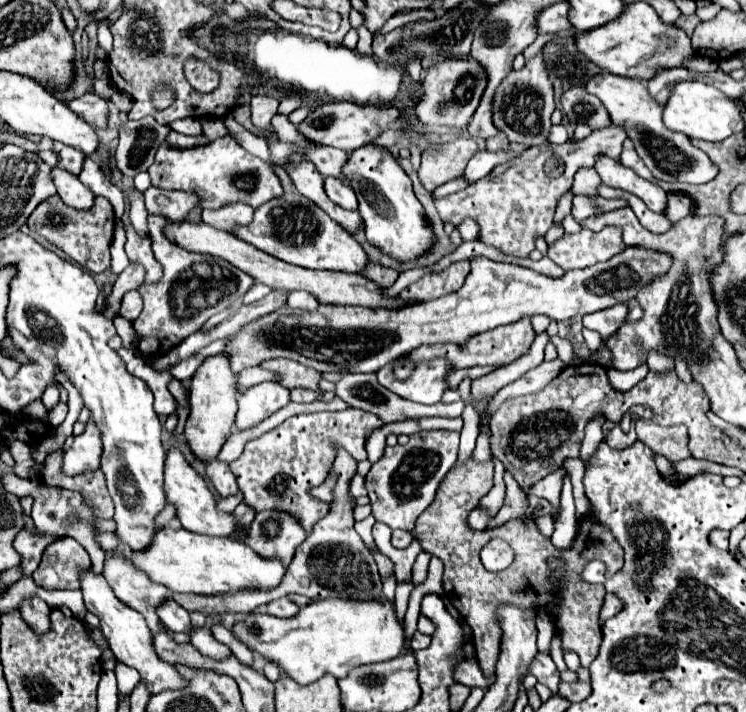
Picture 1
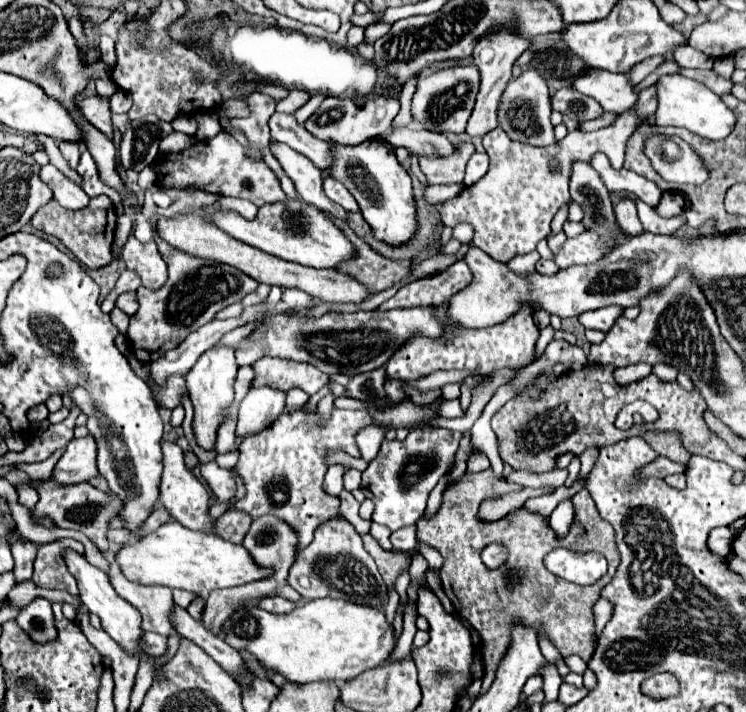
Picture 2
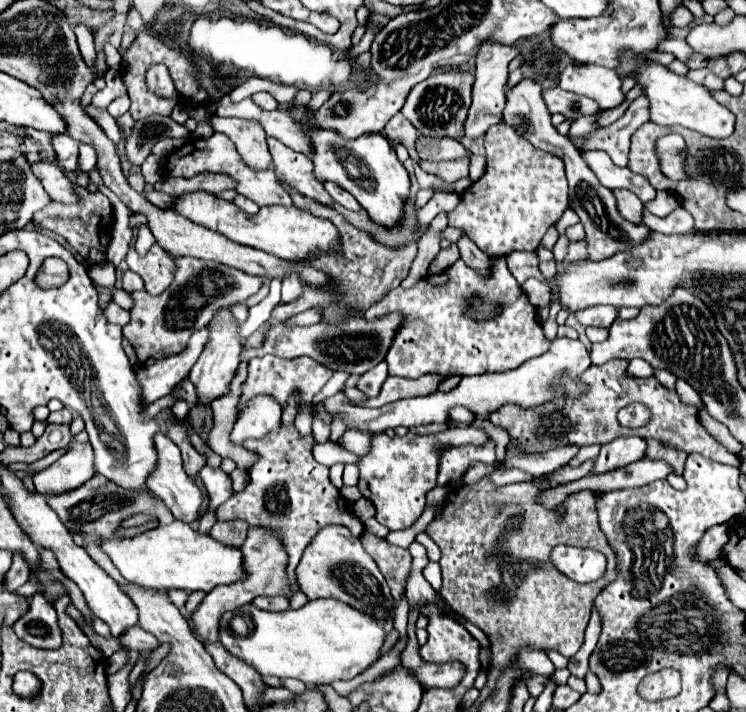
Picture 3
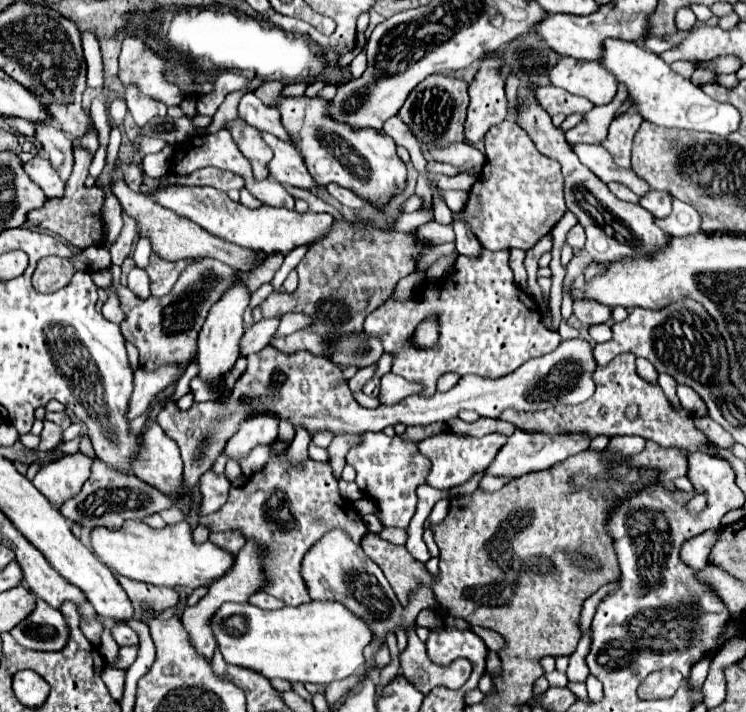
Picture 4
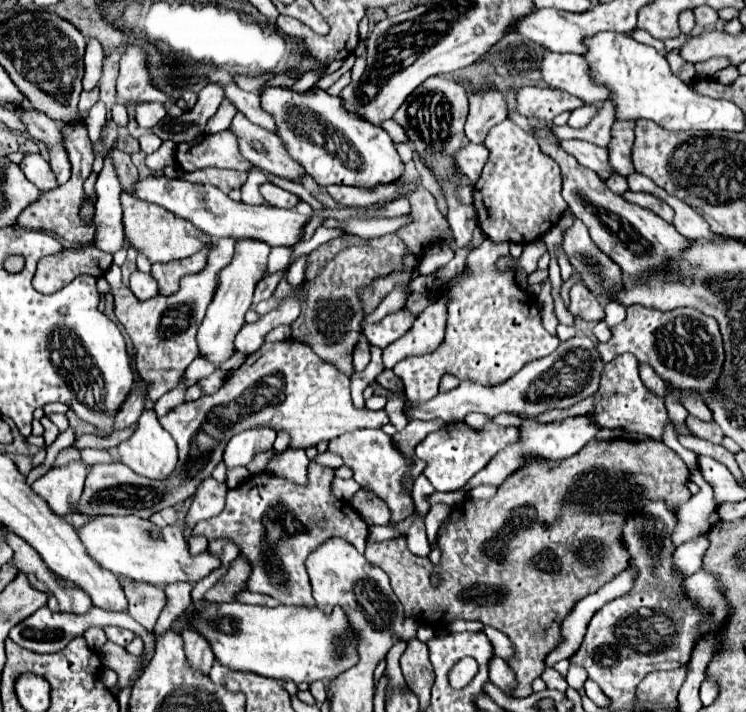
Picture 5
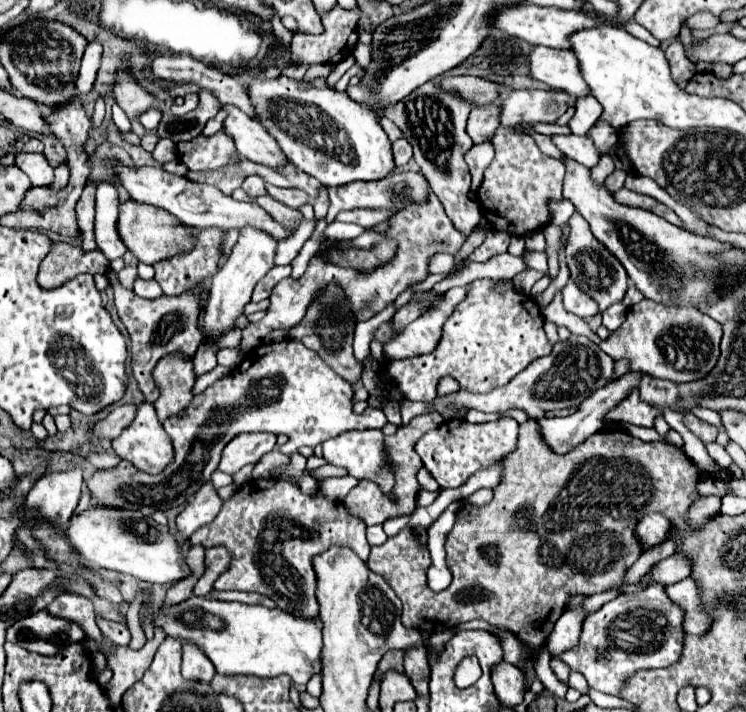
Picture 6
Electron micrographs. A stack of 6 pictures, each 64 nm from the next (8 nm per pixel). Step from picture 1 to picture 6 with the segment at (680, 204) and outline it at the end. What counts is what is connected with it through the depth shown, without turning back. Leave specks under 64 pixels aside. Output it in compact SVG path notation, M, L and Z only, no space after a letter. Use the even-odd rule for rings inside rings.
M622 188L620 192L616 192L616 194L614 194L614 198L616 198L618 202L626 204L626 206L638 206L638 208L650 210L650 212L654 212L654 214L658 214L658 216L664 216L670 224L676 224L676 226L680 226L680 224L682 224L682 222L680 222L680 218L678 218L670 208L666 208L664 204L660 204L658 200L654 200L654 198L650 198L650 196L636 194L636 192L628 190L628 188Z

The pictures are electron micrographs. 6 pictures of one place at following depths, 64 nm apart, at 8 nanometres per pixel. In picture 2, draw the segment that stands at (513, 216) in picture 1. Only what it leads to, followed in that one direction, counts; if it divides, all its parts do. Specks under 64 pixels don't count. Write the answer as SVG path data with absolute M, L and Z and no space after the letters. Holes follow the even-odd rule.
M648 86L640 92L640 100L636 104L634 110L618 116L610 126L600 128L596 132L580 132L574 130L570 132L560 144L550 144L550 146L528 146L528 144L518 144L514 140L510 140L506 136L506 132L502 132L500 128L492 130L490 134L484 136L484 148L488 150L490 156L490 170L486 172L484 178L480 178L476 184L464 188L458 196L446 200L440 208L440 218L446 226L454 228L460 222L468 222L474 226L474 246L478 246L480 250L484 250L486 254L490 254L494 260L498 262L508 262L518 254L528 254L532 250L536 250L536 244L540 240L544 240L550 234L550 222L554 218L554 214L558 212L558 208L562 204L570 202L570 194L568 194L568 182L570 182L570 174L572 174L572 164L574 162L590 162L590 158L596 152L602 152L610 158L610 162L614 164L614 168L622 168L622 160L624 160L624 148L626 148L626 140L628 136L634 132L634 128L638 126L638 122L644 116L650 116L658 106L658 96L656 96L656 88Z

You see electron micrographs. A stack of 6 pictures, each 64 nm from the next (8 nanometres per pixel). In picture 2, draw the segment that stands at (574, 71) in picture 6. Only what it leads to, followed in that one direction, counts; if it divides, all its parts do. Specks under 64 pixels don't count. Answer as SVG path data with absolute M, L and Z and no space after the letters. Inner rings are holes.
M590 70L586 72L586 76L580 76L574 82L574 88L578 92L584 92L586 96L592 96L606 112L612 112L616 116L632 110L638 102L636 86L628 80L626 74Z

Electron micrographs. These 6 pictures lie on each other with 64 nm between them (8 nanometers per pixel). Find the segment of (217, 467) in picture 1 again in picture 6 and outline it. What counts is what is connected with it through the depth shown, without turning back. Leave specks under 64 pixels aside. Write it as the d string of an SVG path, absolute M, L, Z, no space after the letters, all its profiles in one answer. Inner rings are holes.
M212 482L204 484L194 498L188 502L188 506L184 508L184 512L176 518L176 526L180 536L190 538L190 534L194 530L198 530L202 524L208 524L216 518L216 514L222 508L222 498L218 496L218 490L214 488Z

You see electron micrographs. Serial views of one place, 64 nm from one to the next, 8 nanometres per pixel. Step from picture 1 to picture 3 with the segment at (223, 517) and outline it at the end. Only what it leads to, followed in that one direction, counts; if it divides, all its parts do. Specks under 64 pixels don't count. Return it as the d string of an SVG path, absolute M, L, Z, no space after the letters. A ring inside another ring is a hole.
M158 432L156 436L156 450L158 450L158 468L154 470L154 474L150 476L150 490L154 492L156 498L160 498L166 508L174 514L176 520L182 520L186 524L192 524L194 520L200 518L200 510L202 510L202 490L196 486L196 482L184 472L182 468L182 456L180 456L180 448L164 434Z

